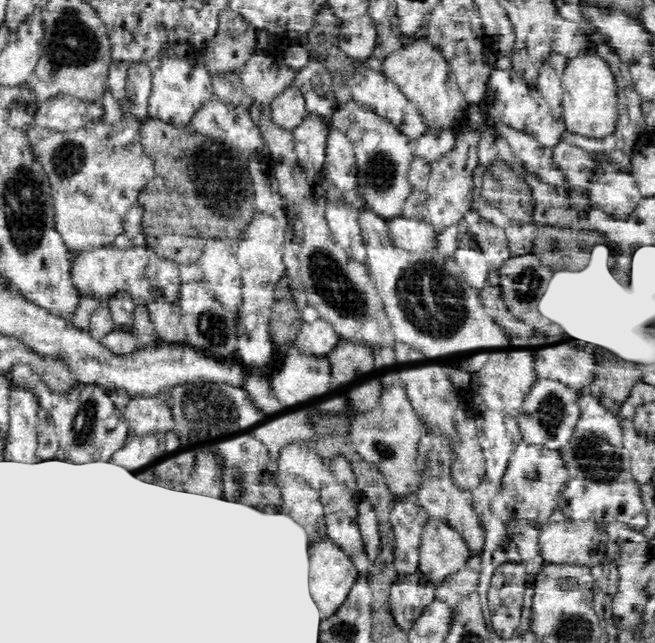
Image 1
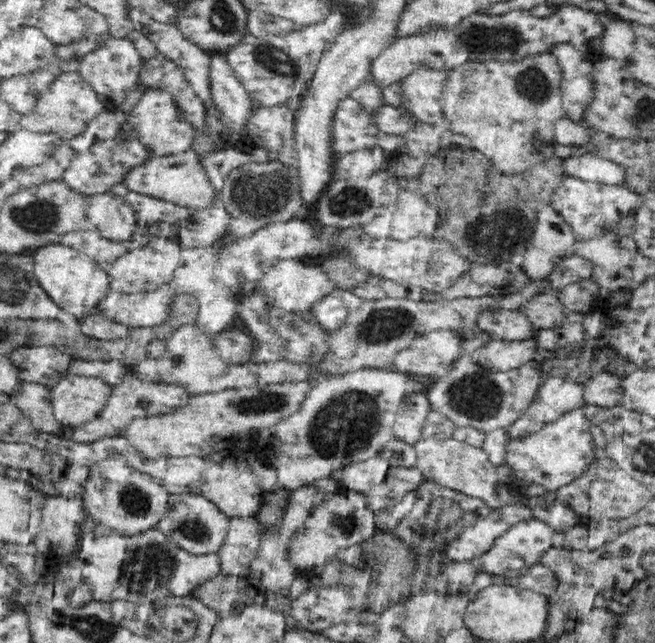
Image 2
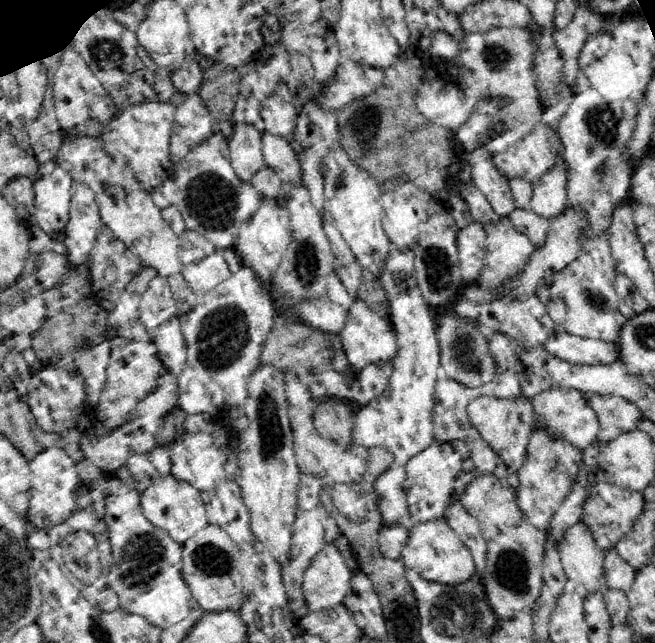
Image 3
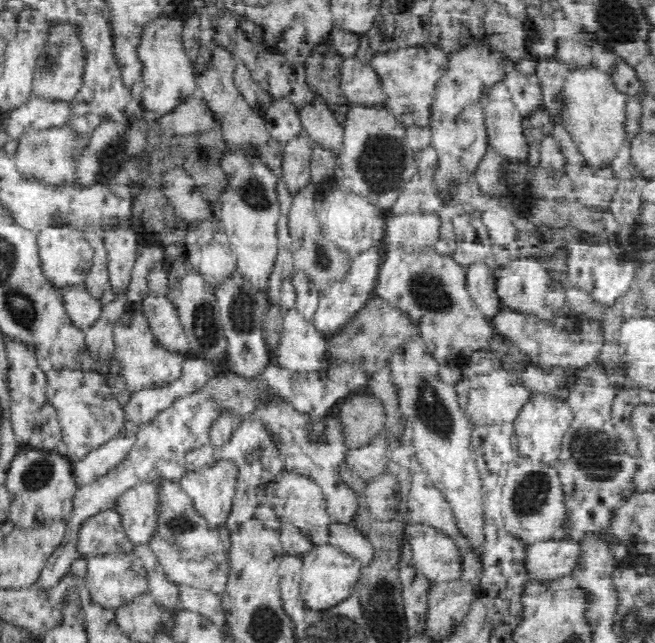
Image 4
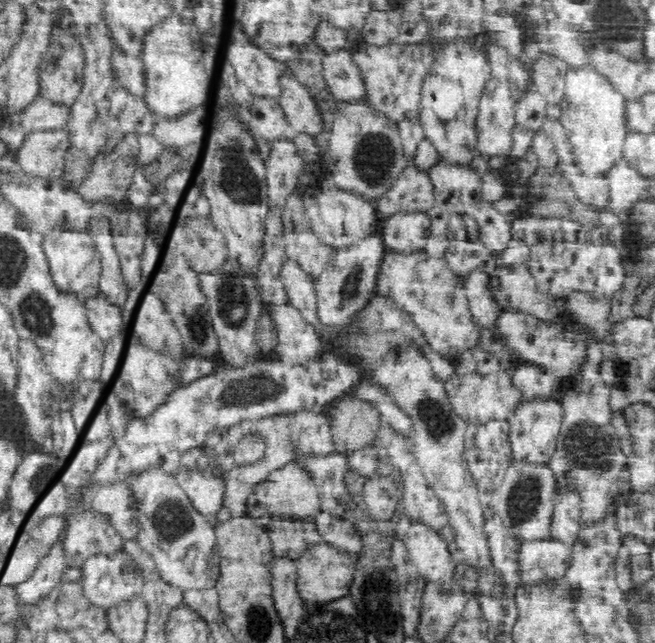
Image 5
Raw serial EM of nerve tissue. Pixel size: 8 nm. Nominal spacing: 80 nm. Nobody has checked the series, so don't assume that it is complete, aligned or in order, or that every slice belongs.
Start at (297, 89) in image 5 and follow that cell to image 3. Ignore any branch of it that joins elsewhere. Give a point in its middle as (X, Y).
(244, 153)

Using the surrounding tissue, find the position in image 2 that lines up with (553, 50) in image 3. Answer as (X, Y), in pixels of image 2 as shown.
(523, 27)

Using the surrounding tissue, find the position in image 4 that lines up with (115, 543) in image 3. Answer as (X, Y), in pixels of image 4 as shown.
(613, 432)

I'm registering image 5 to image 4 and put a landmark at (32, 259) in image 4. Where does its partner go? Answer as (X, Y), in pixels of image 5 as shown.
(42, 263)

